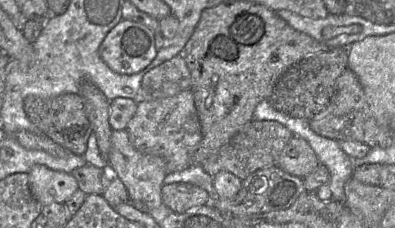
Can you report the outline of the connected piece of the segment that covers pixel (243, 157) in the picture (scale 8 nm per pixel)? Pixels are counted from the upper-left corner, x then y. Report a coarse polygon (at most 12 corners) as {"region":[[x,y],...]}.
{"region":[[252,120],[201,166],[243,180],[277,166],[293,136]]}

